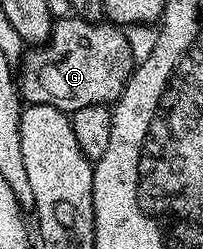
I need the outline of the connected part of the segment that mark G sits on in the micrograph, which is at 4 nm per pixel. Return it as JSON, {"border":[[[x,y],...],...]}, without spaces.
{"border":[[[77,16],[57,19],[45,46],[31,49],[21,59],[22,75],[17,75],[16,85],[23,103],[48,104],[57,110],[73,112],[117,102],[136,66],[126,34],[125,29],[106,20],[86,22]]]}

